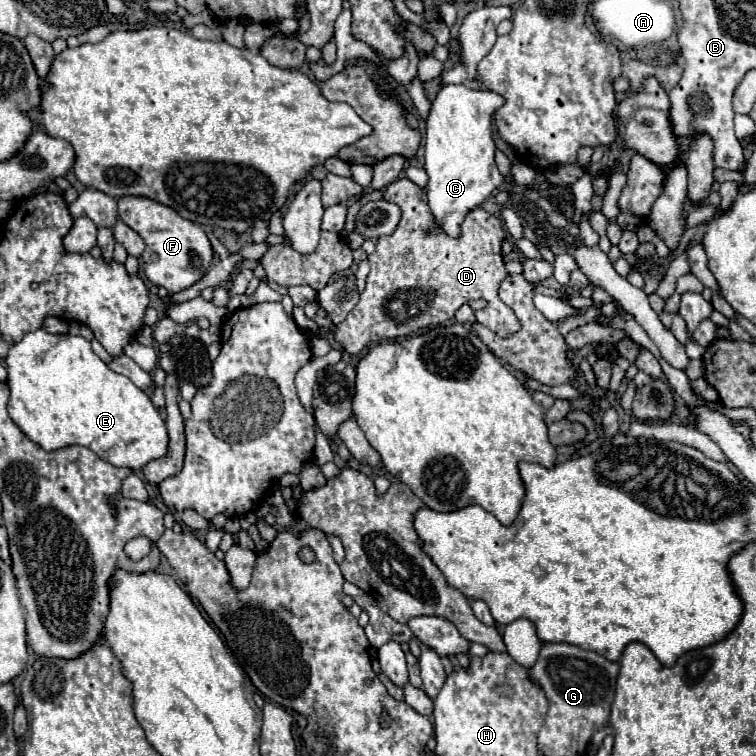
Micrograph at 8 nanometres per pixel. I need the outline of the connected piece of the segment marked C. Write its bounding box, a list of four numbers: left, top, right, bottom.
[426,85,504,235]

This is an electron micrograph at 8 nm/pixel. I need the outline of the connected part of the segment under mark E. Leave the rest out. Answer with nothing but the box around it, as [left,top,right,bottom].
[6,329,168,471]

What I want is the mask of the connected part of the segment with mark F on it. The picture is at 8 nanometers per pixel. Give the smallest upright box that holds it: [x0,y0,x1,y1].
[118,195,212,295]

